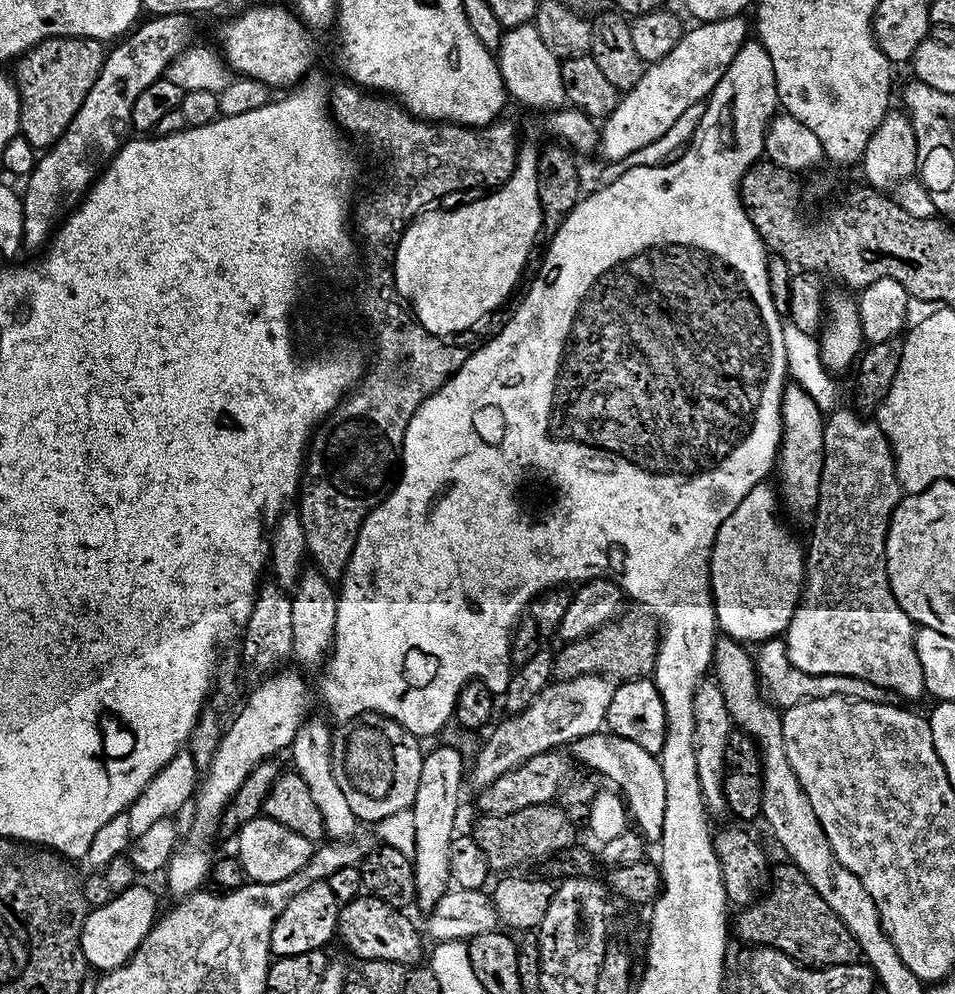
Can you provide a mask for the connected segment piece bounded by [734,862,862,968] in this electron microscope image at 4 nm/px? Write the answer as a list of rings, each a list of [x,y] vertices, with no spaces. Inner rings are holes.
[[[791,862],[771,869],[766,891],[750,904],[743,905],[734,916],[734,932],[745,945],[773,948],[786,954],[804,968],[829,968],[843,964],[859,964],[862,957],[854,934],[846,930],[846,922],[822,902],[822,894],[810,886],[806,874]]]

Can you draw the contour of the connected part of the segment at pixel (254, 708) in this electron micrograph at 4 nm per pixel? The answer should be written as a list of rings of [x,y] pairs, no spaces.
[[[288,670],[273,672],[253,687],[256,689],[249,694],[248,701],[241,706],[240,713],[232,720],[232,725],[229,728],[227,725],[226,731],[220,737],[220,745],[196,790],[196,809],[192,812],[192,825],[185,836],[183,833],[176,851],[168,859],[166,877],[168,876],[168,888],[173,892],[173,897],[189,896],[203,885],[200,884],[203,880],[205,883],[209,879],[214,859],[213,853],[211,854],[212,839],[217,839],[220,820],[230,798],[234,798],[238,786],[242,786],[246,774],[250,774],[250,770],[254,770],[258,762],[291,747],[295,732],[309,715],[308,688],[304,685],[303,678],[296,672],[284,671]]]

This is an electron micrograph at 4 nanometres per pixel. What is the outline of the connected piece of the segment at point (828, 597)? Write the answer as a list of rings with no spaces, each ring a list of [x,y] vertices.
[[[837,407],[824,422],[824,461],[822,462],[822,478],[820,479],[820,493],[816,503],[816,511],[811,517],[812,537],[806,540],[806,575],[804,578],[804,594],[800,598],[800,605],[796,608],[794,618],[790,622],[786,633],[786,647],[788,657],[798,670],[806,670],[806,674],[842,674],[862,678],[866,682],[874,682],[879,688],[887,688],[889,693],[905,696],[908,700],[916,700],[925,695],[924,679],[922,678],[922,662],[918,662],[916,649],[916,629],[906,611],[898,604],[898,599],[891,590],[888,577],[888,559],[886,558],[886,542],[888,541],[888,523],[892,521],[894,510],[898,506],[902,489],[896,477],[896,460],[892,456],[892,447],[884,436],[875,419],[865,418],[859,411],[851,407]]]

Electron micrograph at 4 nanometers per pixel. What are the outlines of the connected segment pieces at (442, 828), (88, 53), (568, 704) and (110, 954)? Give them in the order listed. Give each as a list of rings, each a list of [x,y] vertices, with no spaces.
[[[444,746],[442,748],[436,748],[433,752],[430,750],[424,752],[424,761],[422,762],[422,775],[418,778],[418,794],[414,794],[414,802],[412,803],[411,810],[414,814],[414,834],[416,835],[411,842],[416,847],[416,855],[411,861],[413,870],[413,886],[415,888],[415,903],[421,904],[425,910],[431,910],[435,908],[438,898],[442,898],[442,894],[447,892],[450,887],[450,842],[453,836],[457,835],[458,828],[456,828],[456,815],[460,812],[460,787],[466,784],[466,764],[464,768],[463,756],[454,748]]]
[[[51,36],[49,40],[38,42],[29,52],[19,57],[14,64],[14,79],[20,95],[19,135],[25,136],[37,150],[47,150],[58,142],[66,126],[70,126],[74,114],[78,114],[78,106],[82,106],[86,94],[90,94],[90,86],[94,86],[98,79],[105,55],[105,45],[99,40],[91,40],[85,36]]]
[[[579,676],[569,680],[556,680],[541,690],[536,698],[526,706],[526,710],[509,715],[500,725],[487,733],[488,741],[476,756],[476,765],[470,768],[470,784],[476,790],[490,786],[494,778],[514,770],[522,762],[543,752],[559,749],[584,737],[601,731],[608,719],[608,707],[612,697],[613,681],[606,676]]]
[[[143,883],[128,887],[118,897],[96,909],[91,909],[84,920],[82,930],[82,952],[89,967],[98,972],[112,971],[128,963],[129,958],[140,947],[158,918],[156,896]]]

